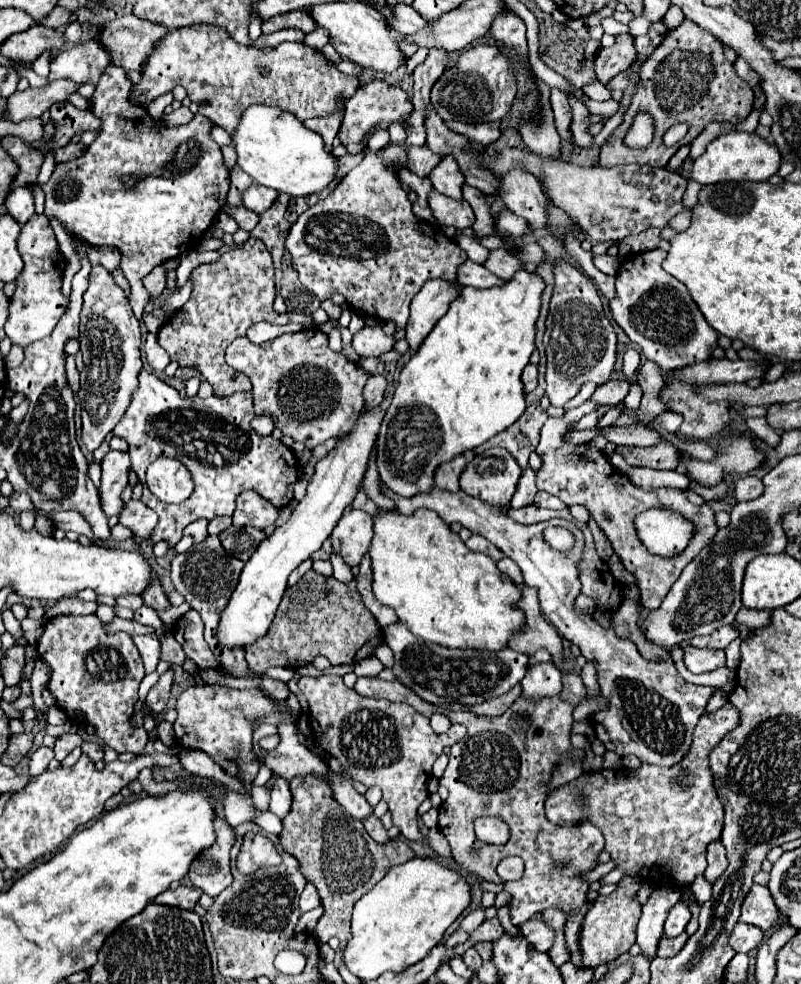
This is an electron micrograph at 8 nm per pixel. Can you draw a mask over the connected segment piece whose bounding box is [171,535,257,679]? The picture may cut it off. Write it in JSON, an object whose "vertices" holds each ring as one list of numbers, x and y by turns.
{"vertices":[[207,537,205,541,193,545,189,551,175,555,175,559,171,561,171,579,175,583,175,589,185,597,185,601,201,613,203,621,205,621,205,639,209,643,209,647,213,649,215,657,219,659,219,667,225,669,227,673,231,673,233,677,247,677,253,679,257,677,255,673,249,673,247,661,245,661,245,651,243,649,223,649,217,641,217,623,219,623,219,615,225,609,233,589,237,587,239,581,239,573,243,569,243,561,235,559,233,555,225,553,225,549,221,547,219,537]]}

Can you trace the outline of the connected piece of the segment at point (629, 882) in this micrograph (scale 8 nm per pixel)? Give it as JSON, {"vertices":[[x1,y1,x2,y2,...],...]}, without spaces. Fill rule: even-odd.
{"vertices":[[623,877,611,895,597,897,591,903,589,913,583,917,581,931,579,931,579,943,581,943,579,951,585,967,597,967,601,963,609,963,619,955,627,953,629,947,635,943,637,921,641,917,641,903,635,899,635,893,639,887,641,883,637,883,637,879]]}

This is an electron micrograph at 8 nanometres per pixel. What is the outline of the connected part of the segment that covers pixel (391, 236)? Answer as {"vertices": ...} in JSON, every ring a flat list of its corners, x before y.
{"vertices":[[429,49,427,59,417,65,413,71,415,87,413,87,413,113,403,123,403,129,407,133,403,143,389,143,377,153,367,153,361,165,357,165,353,171,349,171,339,185,317,205,307,209,297,223,291,227,289,237,285,241,287,251,293,257,293,263,299,271,299,281,303,287,307,287,313,295,319,297,319,301,325,301,331,297,331,291,337,289,345,295,347,305,353,311,361,311,363,317,375,317,379,321,393,321,397,325,397,331,405,329,407,317,409,317,409,303,415,297,415,293,421,291,425,281,429,279,447,279,455,281,457,265,461,265,467,259,467,253,445,235,445,231,439,225,421,221,411,211,411,201,407,199,407,193,401,187,399,171,407,169,409,157,407,151,411,147,423,147,425,145,425,119,433,111,433,105,429,101,431,87,435,85,437,77,443,75,443,71,451,65,449,51,445,49]]}

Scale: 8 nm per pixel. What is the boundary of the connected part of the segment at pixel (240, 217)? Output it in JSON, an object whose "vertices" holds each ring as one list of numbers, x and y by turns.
{"vertices":[[245,207,237,209,237,213,233,213,233,219,237,221,237,225,239,225,243,231,251,231,251,229,259,223,259,215,253,213,253,211,249,211,249,209,245,209]]}

